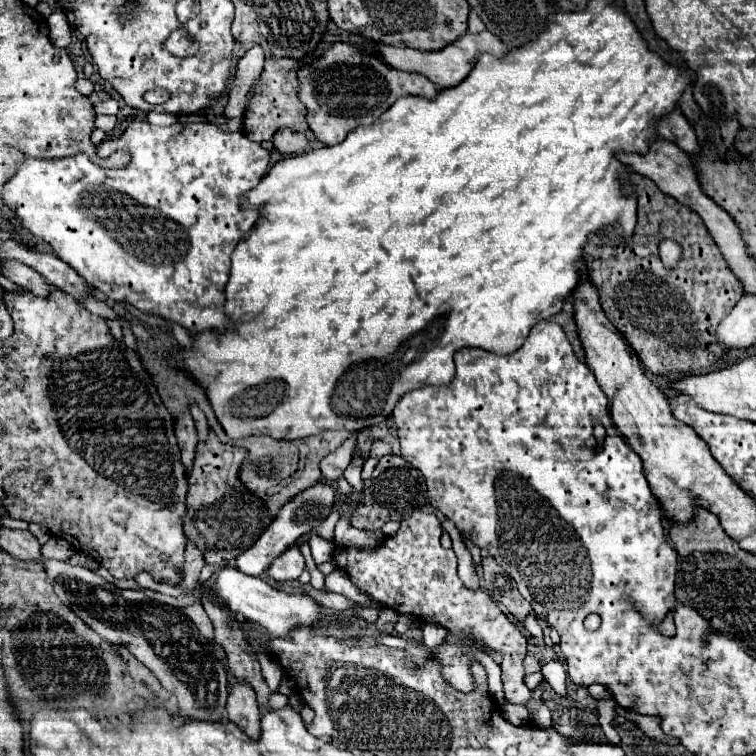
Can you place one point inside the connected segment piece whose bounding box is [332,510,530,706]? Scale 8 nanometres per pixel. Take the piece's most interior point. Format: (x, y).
(410, 573)

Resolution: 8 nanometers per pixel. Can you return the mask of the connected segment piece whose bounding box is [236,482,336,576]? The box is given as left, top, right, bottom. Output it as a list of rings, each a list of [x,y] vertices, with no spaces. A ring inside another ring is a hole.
[[[318,482],[306,490],[302,490],[300,494],[296,494],[290,502],[286,502],[278,516],[274,518],[274,522],[266,528],[266,532],[262,534],[262,538],[258,538],[258,542],[254,542],[254,546],[250,546],[250,550],[246,550],[244,554],[240,554],[236,558],[236,568],[242,570],[248,576],[262,576],[264,570],[268,570],[270,562],[282,554],[286,548],[290,548],[292,544],[296,544],[306,532],[314,530],[316,526],[320,526],[330,512],[334,510],[336,504],[336,486],[328,484],[328,482]]]

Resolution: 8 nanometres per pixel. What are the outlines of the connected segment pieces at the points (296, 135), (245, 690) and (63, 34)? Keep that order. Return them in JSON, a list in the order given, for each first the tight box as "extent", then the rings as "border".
[{"extent":[272,128,308,154],"border":[[[280,128],[274,138],[272,138],[272,144],[276,146],[278,152],[282,154],[300,154],[304,150],[308,150],[308,140],[304,134],[300,132],[294,132],[290,128]]]},{"extent":[226,682,260,740],"border":[[[242,682],[232,688],[226,712],[230,722],[234,722],[248,738],[256,740],[260,736],[260,706],[250,686]]]},{"extent":[48,10,72,48],"border":[[[62,10],[52,12],[48,18],[48,26],[50,26],[50,40],[54,42],[54,46],[66,48],[70,44],[70,36],[72,36],[72,28],[66,20],[66,14]]]}]

